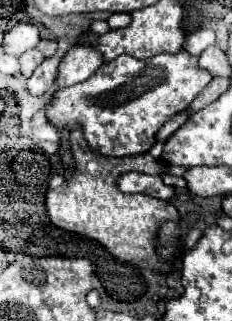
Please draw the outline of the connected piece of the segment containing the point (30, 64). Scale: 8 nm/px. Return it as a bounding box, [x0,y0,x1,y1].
[19,50,43,78]

